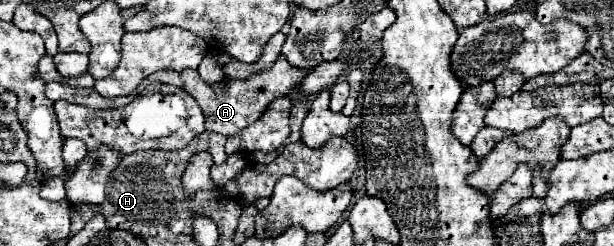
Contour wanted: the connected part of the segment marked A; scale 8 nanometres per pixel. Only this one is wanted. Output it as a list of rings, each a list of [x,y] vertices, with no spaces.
[[[279,55],[279,59],[275,61],[275,65],[271,69],[251,75],[247,81],[225,79],[225,81],[209,87],[207,83],[201,81],[197,71],[183,71],[181,73],[181,77],[185,79],[185,91],[189,91],[189,95],[193,95],[193,99],[199,103],[199,107],[205,113],[205,129],[213,131],[213,133],[227,135],[227,137],[235,135],[243,127],[255,123],[275,99],[285,97],[295,87],[299,87],[301,81],[305,79],[305,75],[307,75],[305,69],[297,69],[297,67],[289,65],[283,55]]]

